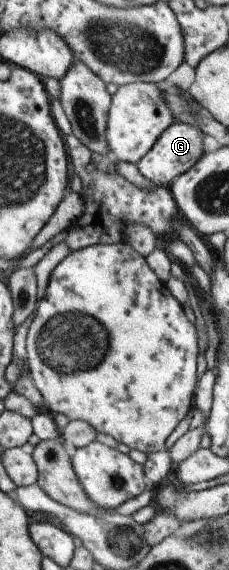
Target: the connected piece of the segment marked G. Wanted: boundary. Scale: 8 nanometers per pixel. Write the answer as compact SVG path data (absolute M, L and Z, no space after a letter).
M171 123L147 151L145 156L136 162L139 172L151 183L168 186L175 177L189 170L204 153L201 149L202 132L198 127L186 123Z

